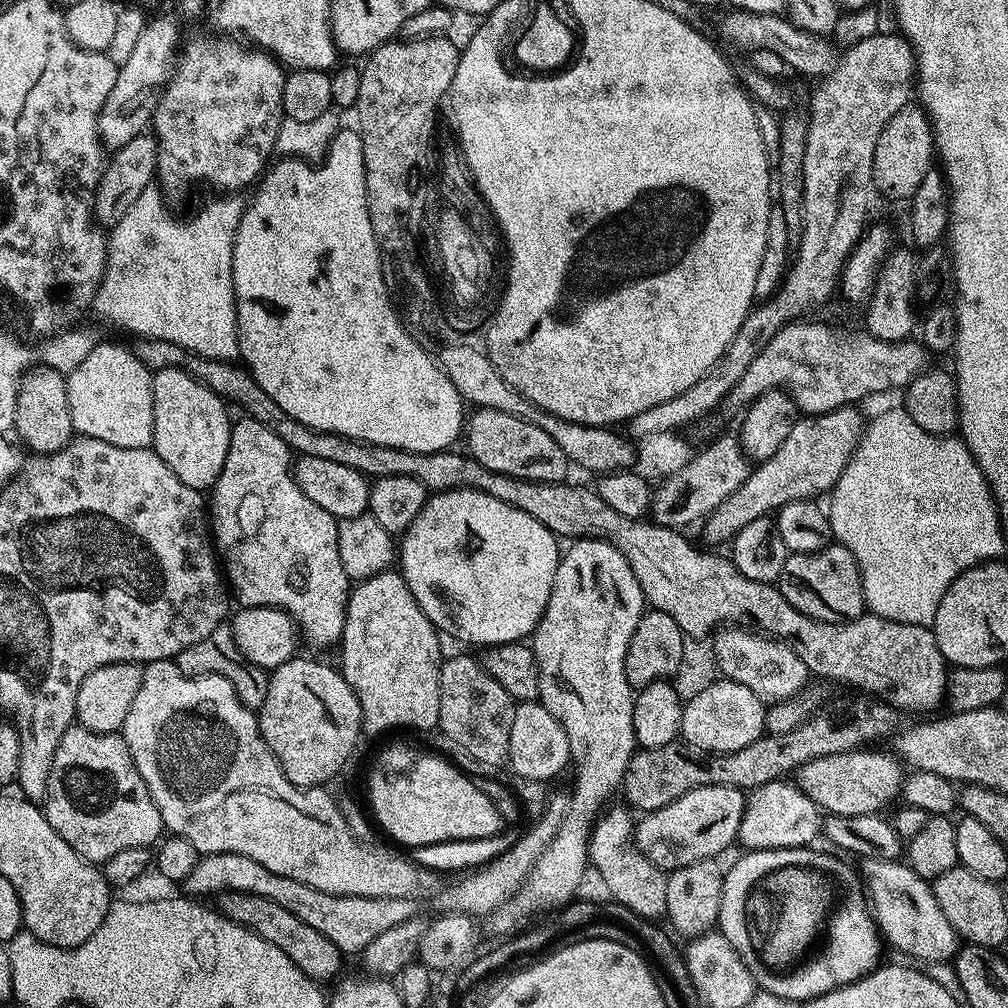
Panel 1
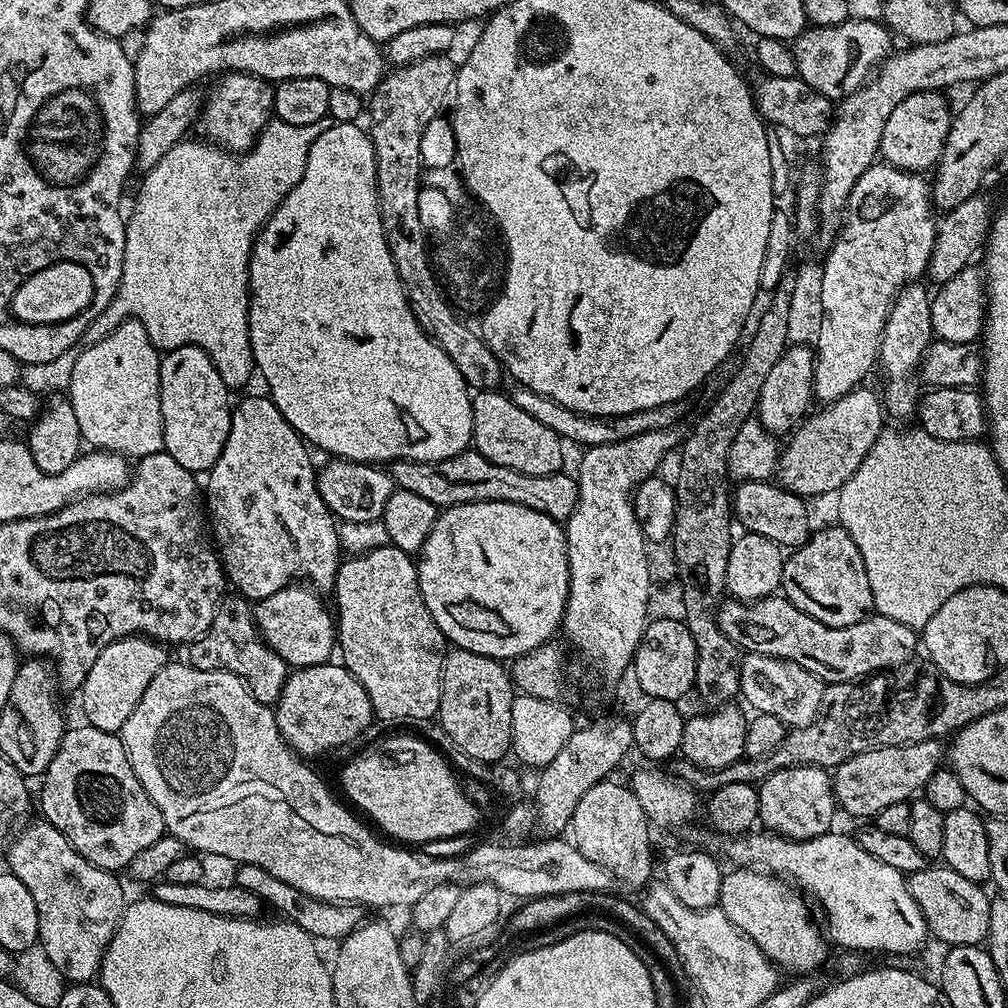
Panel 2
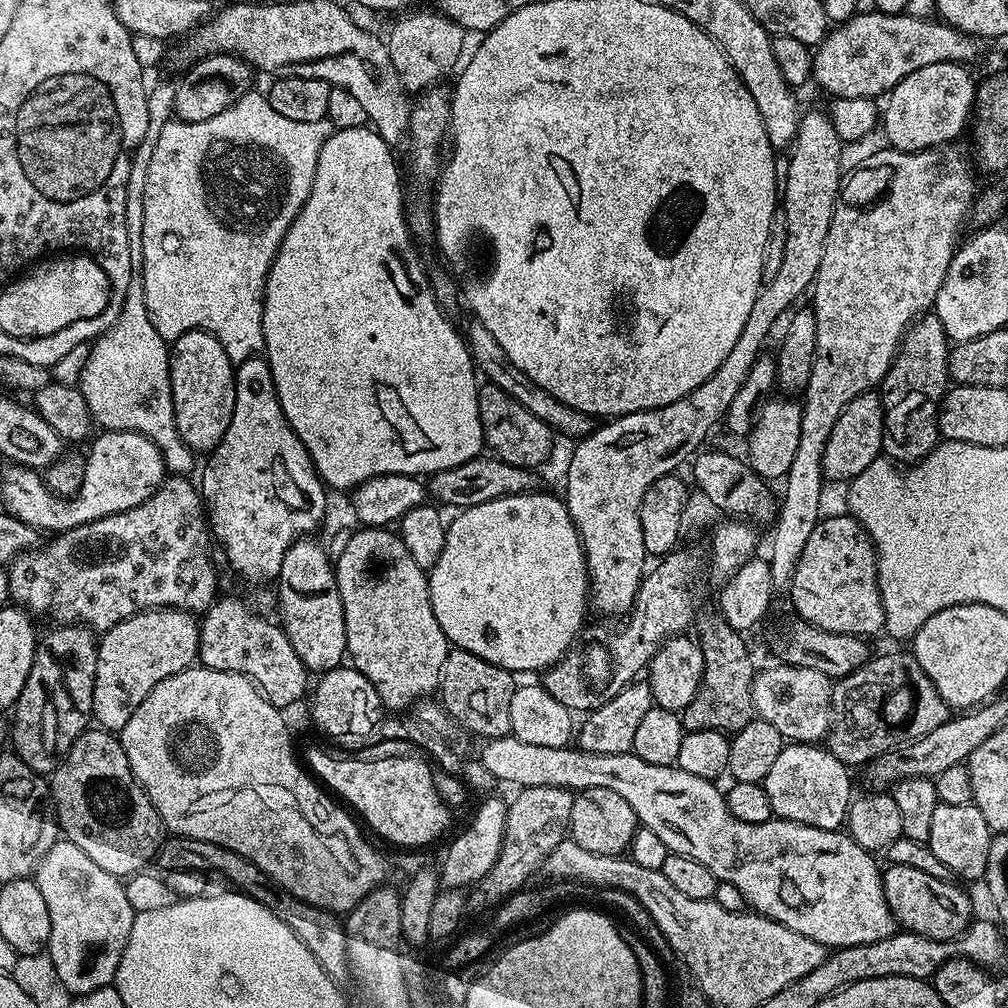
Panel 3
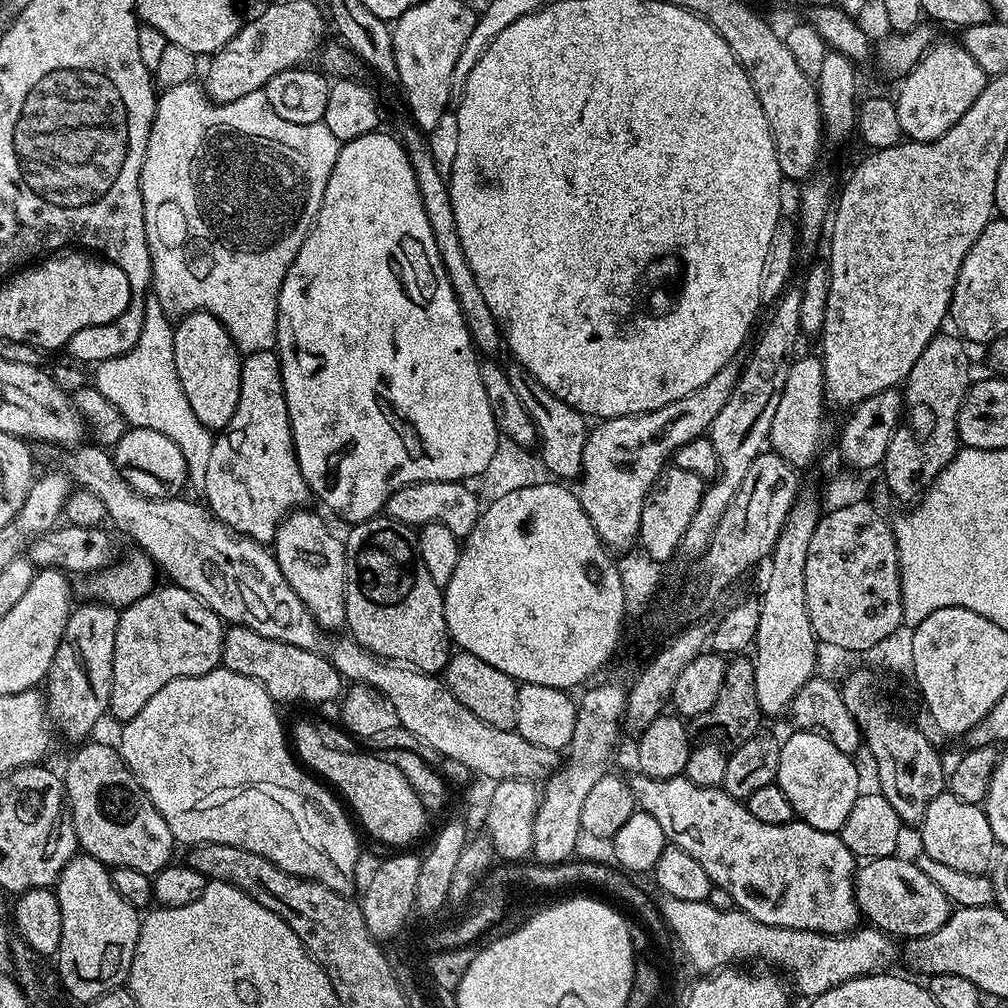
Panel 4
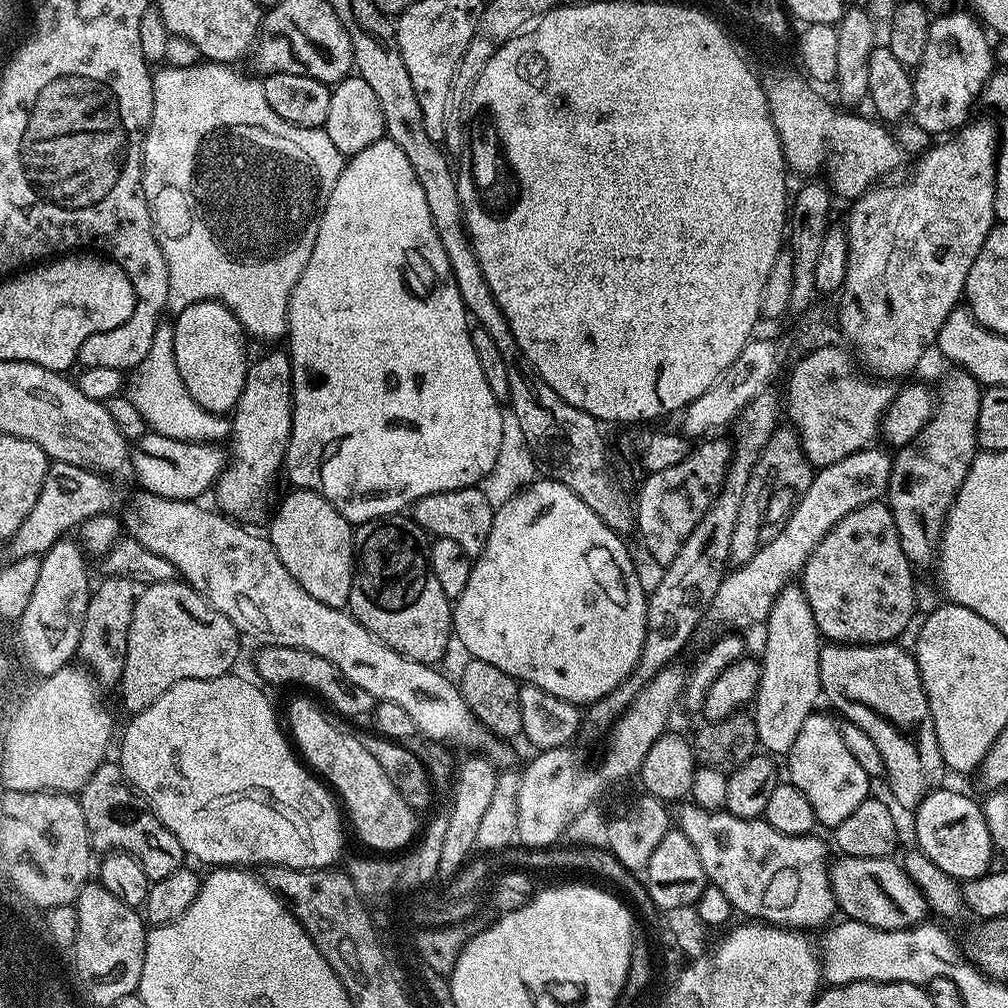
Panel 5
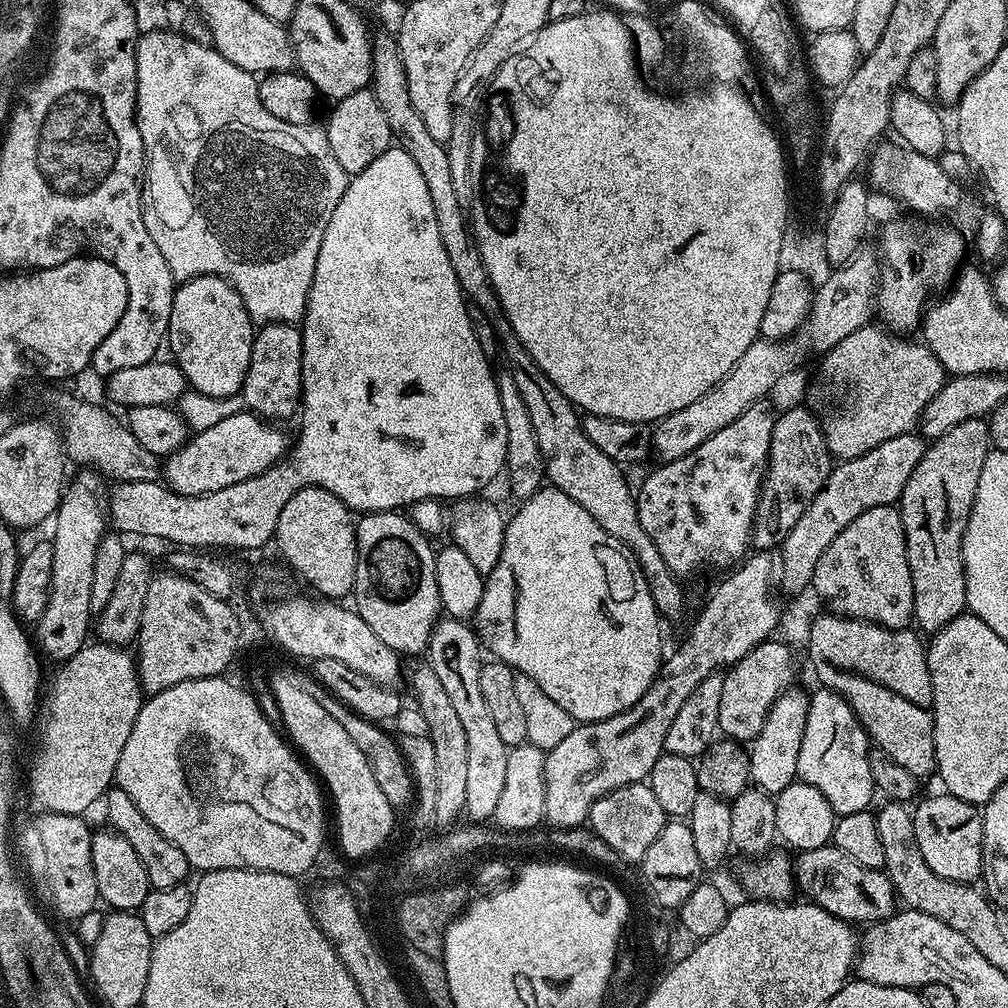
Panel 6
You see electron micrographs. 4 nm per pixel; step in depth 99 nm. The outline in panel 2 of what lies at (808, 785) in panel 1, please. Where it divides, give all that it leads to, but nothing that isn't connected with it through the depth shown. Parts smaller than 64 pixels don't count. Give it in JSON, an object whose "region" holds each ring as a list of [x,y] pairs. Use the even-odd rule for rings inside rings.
{"region":[[[923,740],[902,746],[886,746],[854,754],[831,773],[836,803],[852,816],[874,818],[886,806],[911,801],[927,789],[930,778],[941,768],[946,748],[940,740]]]}

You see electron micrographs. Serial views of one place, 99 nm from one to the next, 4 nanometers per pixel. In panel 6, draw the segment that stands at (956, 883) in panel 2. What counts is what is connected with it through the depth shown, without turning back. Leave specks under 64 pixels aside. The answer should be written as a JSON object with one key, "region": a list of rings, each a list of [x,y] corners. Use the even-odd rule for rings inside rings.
{"region":[[[835,846],[799,853],[794,860],[794,871],[799,891],[804,891],[811,903],[822,906],[822,910],[853,926],[871,926],[897,911],[898,897],[888,881],[888,873],[854,862],[854,858]]]}

